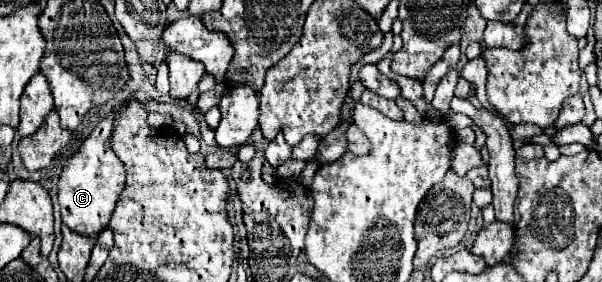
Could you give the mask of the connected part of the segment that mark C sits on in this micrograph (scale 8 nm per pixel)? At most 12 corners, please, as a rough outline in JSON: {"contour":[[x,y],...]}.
{"contour":[[114,118],[92,130],[62,168],[62,222],[78,234],[106,228],[124,190],[112,152]]}

